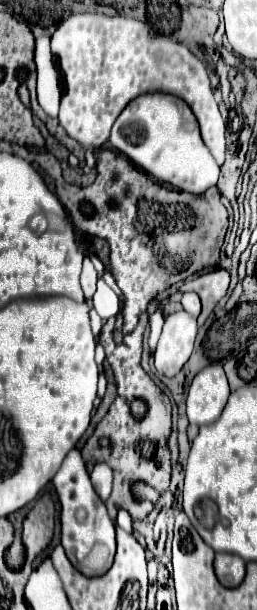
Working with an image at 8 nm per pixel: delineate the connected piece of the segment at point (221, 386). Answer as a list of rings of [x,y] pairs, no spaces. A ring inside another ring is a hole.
[[[210,363],[190,383],[188,391],[188,419],[194,425],[208,425],[216,421],[228,401],[230,389],[223,364]]]

